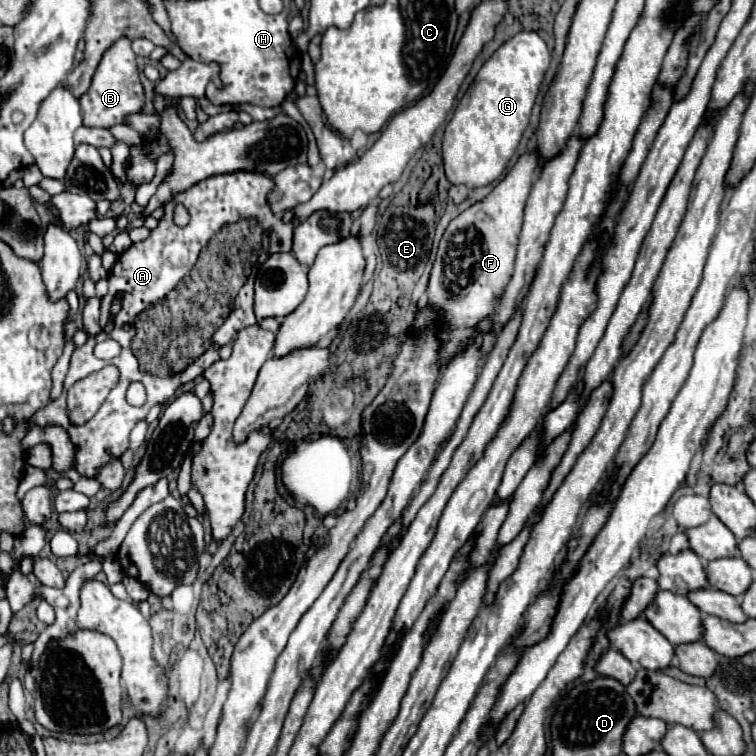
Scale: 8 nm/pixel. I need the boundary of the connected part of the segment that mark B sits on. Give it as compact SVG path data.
M121 37L115 41L101 57L97 71L91 79L91 87L79 97L83 125L87 127L113 127L117 123L125 123L129 115L139 113L145 105L145 91L139 81L135 53L131 49L131 39Z

